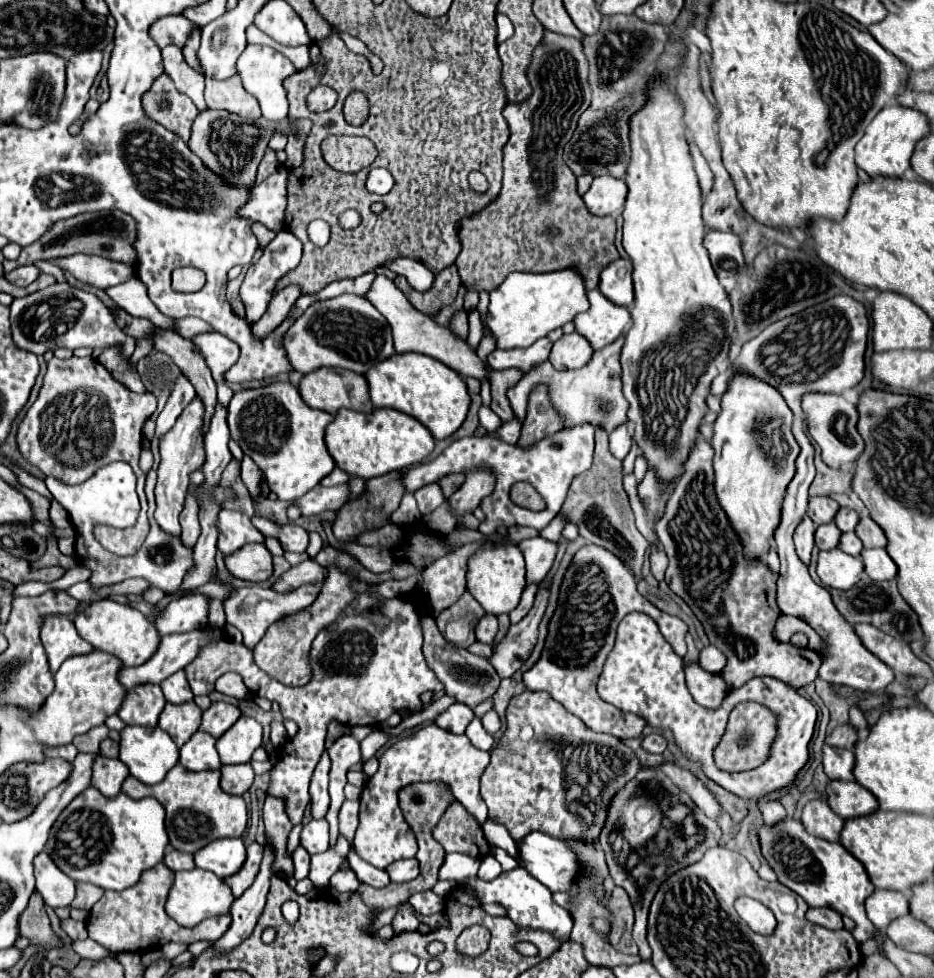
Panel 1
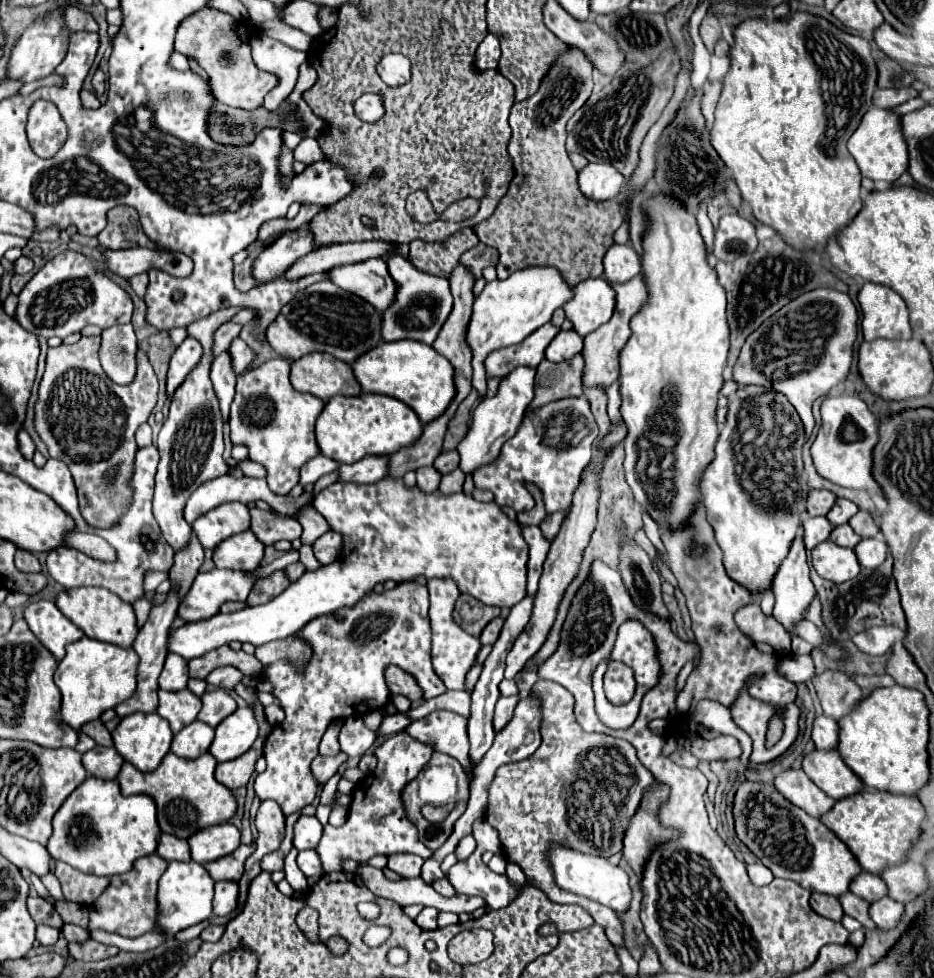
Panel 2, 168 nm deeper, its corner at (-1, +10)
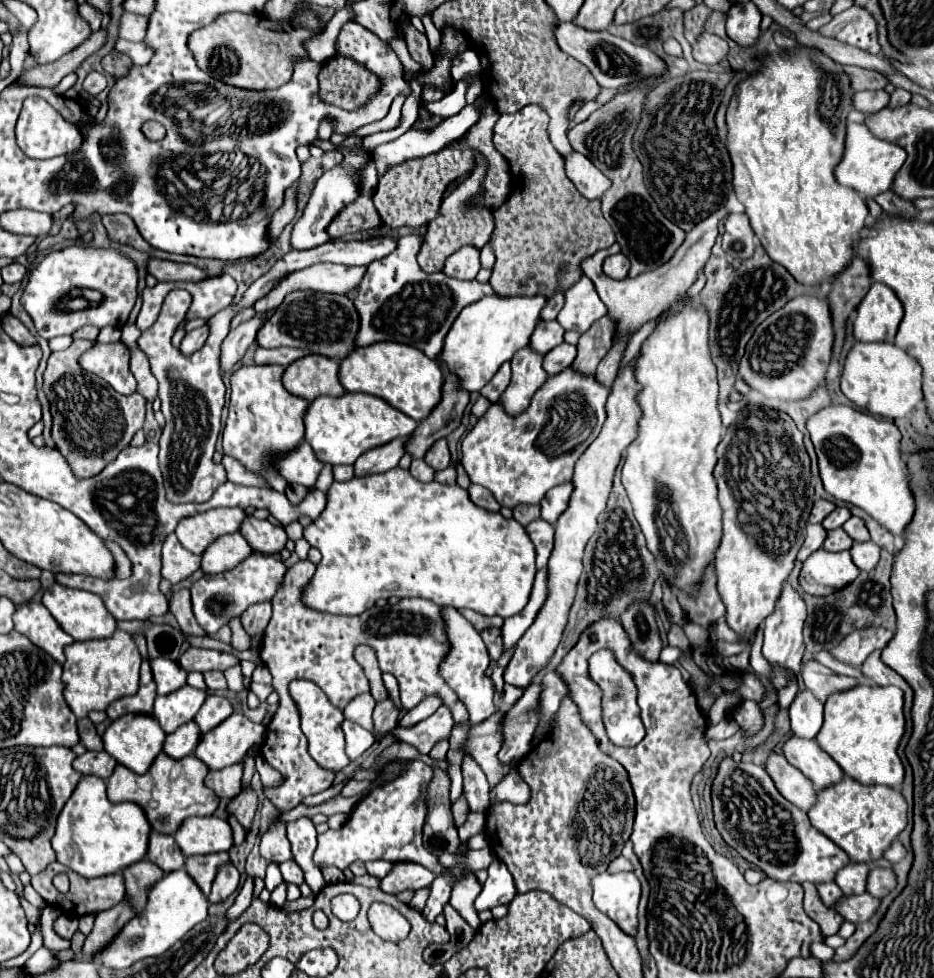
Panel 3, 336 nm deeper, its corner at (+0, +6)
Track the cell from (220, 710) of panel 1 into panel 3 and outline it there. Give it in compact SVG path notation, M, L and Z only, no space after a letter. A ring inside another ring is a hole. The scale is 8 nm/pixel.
M209 695L203 703L203 707L199 709L199 713L195 715L195 723L199 725L201 733L207 733L207 731L215 729L219 723L223 723L231 713L233 713L233 705L229 703L227 697Z

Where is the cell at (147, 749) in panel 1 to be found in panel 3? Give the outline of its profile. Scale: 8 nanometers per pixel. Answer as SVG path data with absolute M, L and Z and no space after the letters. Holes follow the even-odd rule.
M123 715L109 725L109 729L103 735L103 743L105 743L105 751L113 759L117 759L117 763L123 763L127 769L141 775L147 773L159 751L163 751L165 733L151 715Z

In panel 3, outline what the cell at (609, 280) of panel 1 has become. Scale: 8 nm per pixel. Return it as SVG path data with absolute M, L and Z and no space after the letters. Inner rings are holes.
M617 253L617 255L609 255L605 261L603 261L603 271L607 277L611 279L625 279L627 273L629 273L629 261L623 253Z

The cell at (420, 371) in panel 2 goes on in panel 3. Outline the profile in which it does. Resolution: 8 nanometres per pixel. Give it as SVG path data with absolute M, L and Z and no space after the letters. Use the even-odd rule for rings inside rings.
M385 341L351 351L349 357L339 363L339 381L351 393L377 395L411 419L423 421L441 401L443 371L435 359L419 353L419 349Z

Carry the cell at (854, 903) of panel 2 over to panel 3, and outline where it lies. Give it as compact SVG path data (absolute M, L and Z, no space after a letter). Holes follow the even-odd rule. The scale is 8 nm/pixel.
M835 883L817 885L817 891L819 891L819 895L821 895L821 901L823 901L827 907L837 905L837 901L843 897L843 891L841 891Z

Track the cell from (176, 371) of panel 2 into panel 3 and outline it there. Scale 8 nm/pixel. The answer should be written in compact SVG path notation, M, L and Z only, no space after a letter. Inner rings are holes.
M203 325L203 327L199 327L199 329L191 331L191 333L187 333L187 335L183 337L179 349L181 349L181 353L183 353L185 357L189 357L189 355L193 355L195 351L199 351L199 349L203 347L205 339L207 339L207 325Z

